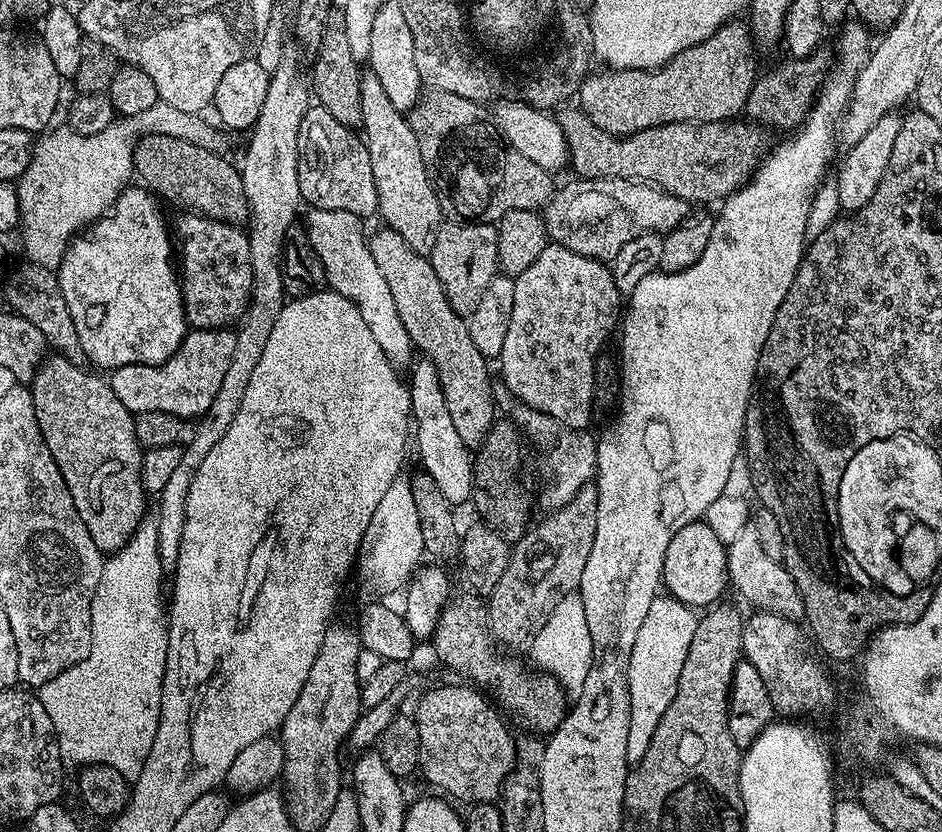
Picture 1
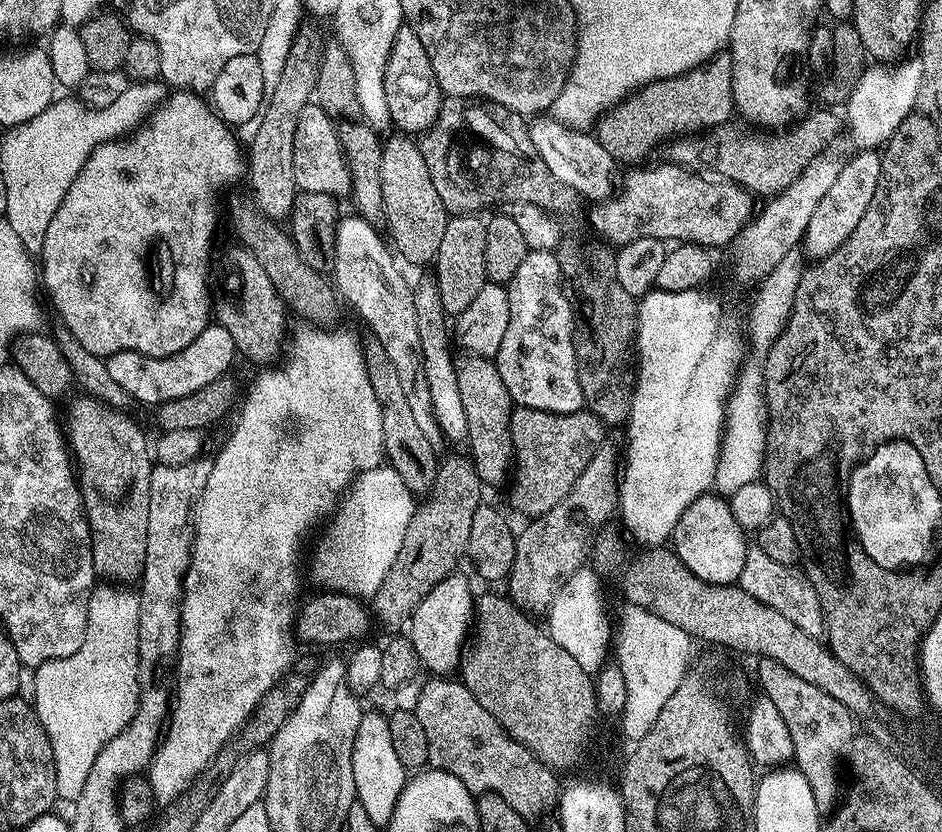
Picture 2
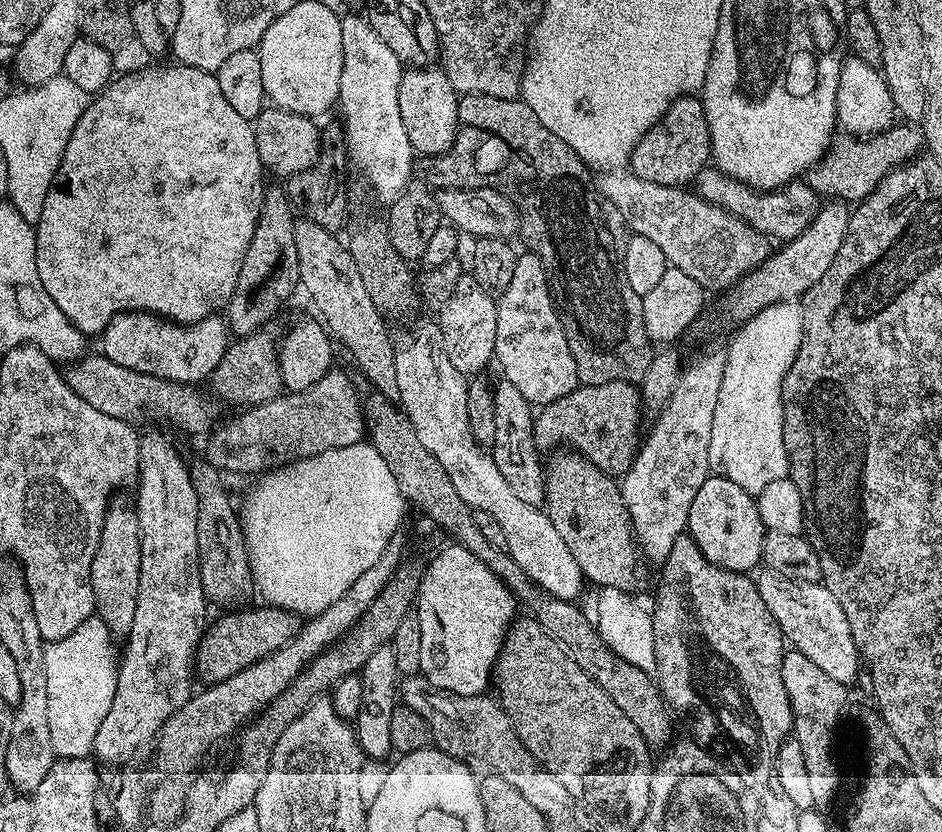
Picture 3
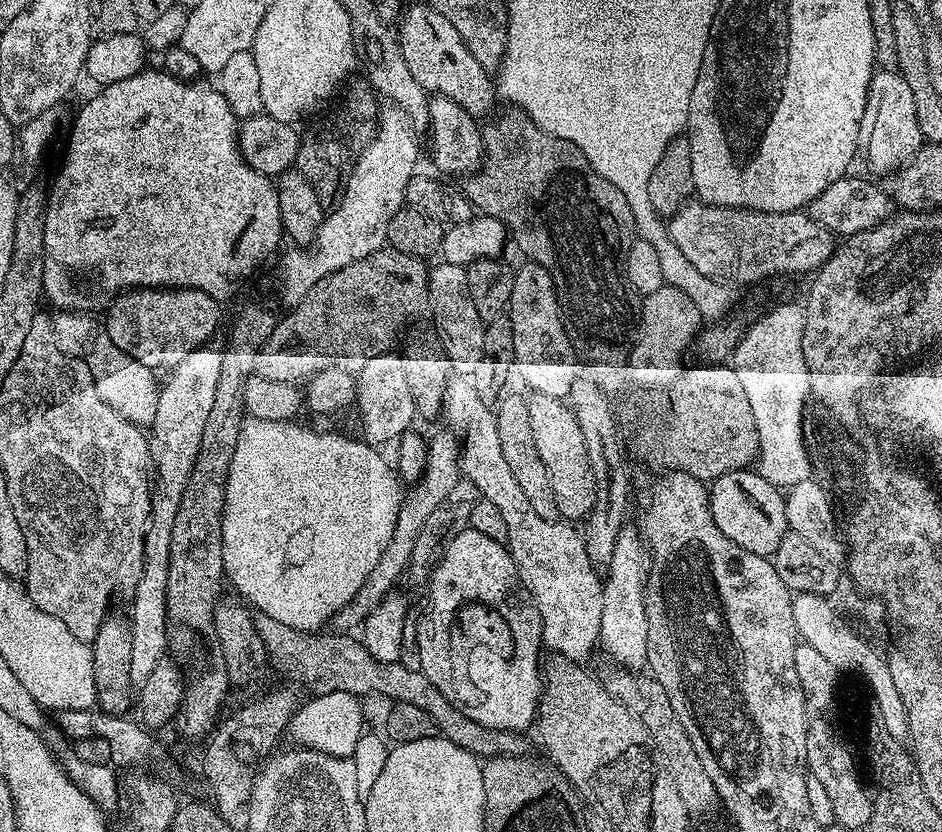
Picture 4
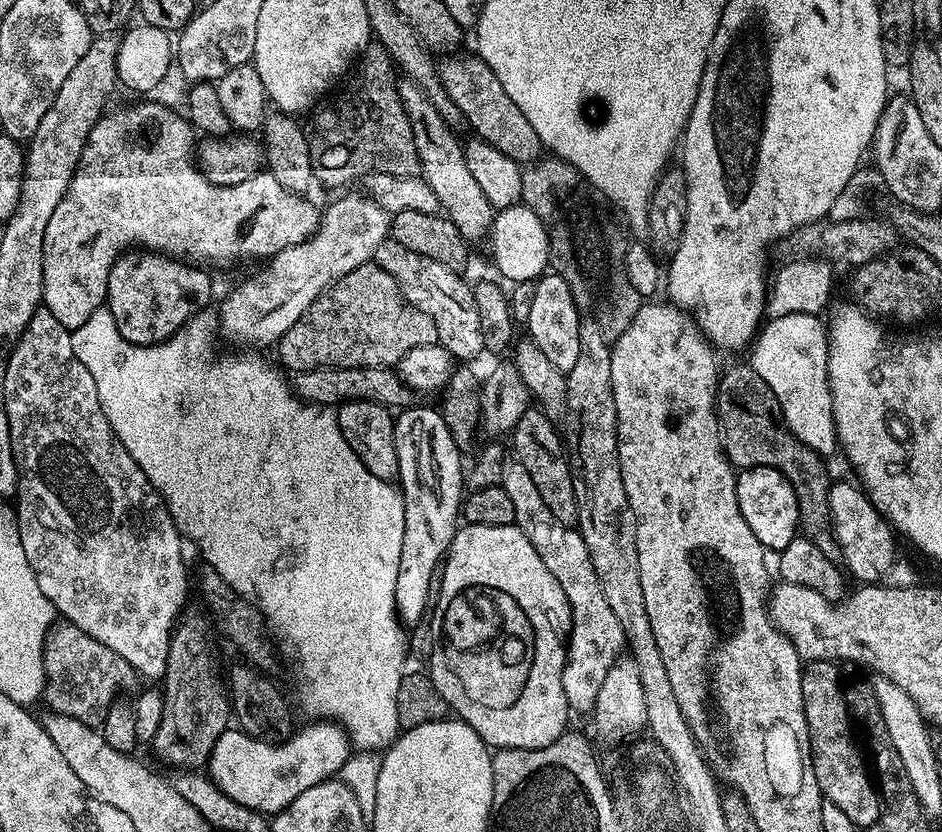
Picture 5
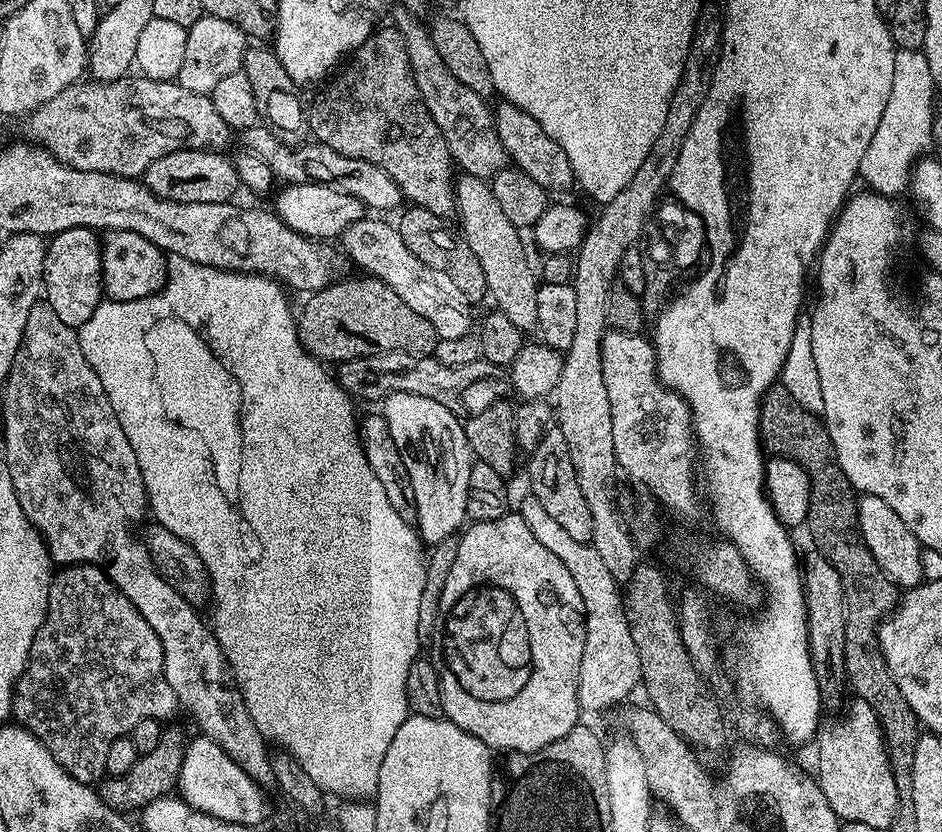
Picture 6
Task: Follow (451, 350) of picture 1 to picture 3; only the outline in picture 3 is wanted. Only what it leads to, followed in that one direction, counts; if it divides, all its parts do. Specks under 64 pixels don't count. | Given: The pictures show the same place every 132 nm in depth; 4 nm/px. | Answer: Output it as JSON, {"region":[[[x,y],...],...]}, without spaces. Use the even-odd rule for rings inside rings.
{"region":[[[503,378],[497,380],[496,389],[492,392],[492,457],[498,470],[502,470],[502,478],[506,478],[516,497],[522,498],[522,502],[527,504],[543,505],[545,465],[542,460],[540,464],[541,453],[532,434],[533,405],[522,398],[521,392],[514,387],[514,382]]]}

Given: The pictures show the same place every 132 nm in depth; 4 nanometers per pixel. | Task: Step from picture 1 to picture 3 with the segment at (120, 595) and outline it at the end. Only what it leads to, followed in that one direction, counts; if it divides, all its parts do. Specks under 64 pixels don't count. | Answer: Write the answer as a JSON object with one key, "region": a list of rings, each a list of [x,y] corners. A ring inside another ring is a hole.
{"region":[[[92,615],[89,620],[82,622],[78,626],[78,630],[74,630],[74,634],[70,634],[61,640],[53,640],[44,649],[44,665],[46,666],[46,674],[48,675],[48,725],[50,726],[50,734],[52,735],[52,749],[60,758],[78,758],[79,756],[87,757],[93,751],[96,735],[98,734],[98,726],[102,726],[102,718],[106,718],[106,714],[110,714],[110,702],[114,702],[114,694],[116,693],[116,670],[118,667],[118,648],[115,648],[114,638],[110,634],[110,630],[106,626],[106,622],[102,622],[97,615]]]}

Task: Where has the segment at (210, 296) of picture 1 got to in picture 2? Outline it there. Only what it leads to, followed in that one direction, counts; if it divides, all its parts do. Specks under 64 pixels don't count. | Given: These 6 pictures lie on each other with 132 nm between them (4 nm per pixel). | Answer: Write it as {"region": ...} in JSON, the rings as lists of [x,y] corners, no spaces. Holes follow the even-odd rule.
{"region":[[[235,246],[224,256],[224,288],[215,289],[214,292],[214,320],[221,324],[234,338],[234,346],[241,357],[245,356],[248,360],[253,360],[260,366],[268,366],[273,363],[272,360],[280,352],[280,347],[285,347],[286,336],[284,340],[284,314],[286,315],[286,305],[278,290],[274,288],[274,283],[269,275],[258,266],[258,261],[254,254],[249,252],[243,246]]]}

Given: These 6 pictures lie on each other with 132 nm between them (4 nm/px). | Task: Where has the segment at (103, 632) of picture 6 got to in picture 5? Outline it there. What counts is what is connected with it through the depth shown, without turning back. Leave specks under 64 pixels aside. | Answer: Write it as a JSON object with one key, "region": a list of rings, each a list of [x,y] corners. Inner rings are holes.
{"region":[[[67,622],[53,623],[48,629],[47,636],[44,637],[44,695],[43,703],[48,703],[47,707],[58,714],[66,714],[70,718],[78,718],[78,722],[91,724],[93,726],[103,725],[108,707],[121,695],[127,688],[132,688],[138,681],[138,674],[122,658],[102,642],[90,638],[78,626]]]}

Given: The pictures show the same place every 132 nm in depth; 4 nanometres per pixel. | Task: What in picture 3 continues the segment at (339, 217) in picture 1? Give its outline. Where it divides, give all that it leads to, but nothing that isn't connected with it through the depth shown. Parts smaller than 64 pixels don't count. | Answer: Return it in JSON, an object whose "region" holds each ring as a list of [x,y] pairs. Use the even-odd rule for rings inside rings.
{"region":[[[435,319],[424,320],[413,328],[397,331],[392,349],[394,370],[398,373],[398,404],[413,423],[419,441],[441,462],[463,501],[476,512],[489,512],[502,526],[502,534],[506,534],[504,548],[536,586],[559,600],[575,601],[576,595],[586,588],[582,570],[574,562],[570,546],[554,530],[547,511],[516,497],[506,478],[502,478],[502,470],[498,470],[491,451],[480,449],[468,417],[469,381],[446,358],[439,323]]]}

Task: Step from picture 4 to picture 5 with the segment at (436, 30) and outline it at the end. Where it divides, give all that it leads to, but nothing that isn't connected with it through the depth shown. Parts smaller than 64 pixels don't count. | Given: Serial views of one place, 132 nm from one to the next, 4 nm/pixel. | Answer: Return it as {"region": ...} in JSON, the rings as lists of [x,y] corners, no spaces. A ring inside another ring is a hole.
{"region":[[[452,54],[439,61],[438,75],[446,94],[452,99],[454,106],[458,106],[463,123],[468,123],[479,139],[494,146],[494,150],[502,150],[502,154],[521,166],[531,165],[541,159],[542,145],[538,130],[534,130],[526,114],[522,114],[522,110],[514,106],[514,98],[510,98],[510,94],[506,94],[502,87],[502,82],[498,82],[498,74],[494,74],[494,70],[490,70],[490,66],[486,66],[479,55],[456,55],[460,54]]]}

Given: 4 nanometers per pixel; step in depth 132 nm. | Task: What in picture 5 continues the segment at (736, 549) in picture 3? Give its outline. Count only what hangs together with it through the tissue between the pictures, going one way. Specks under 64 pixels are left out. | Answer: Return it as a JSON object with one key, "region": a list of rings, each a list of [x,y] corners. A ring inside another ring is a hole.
{"region":[[[746,468],[737,475],[738,510],[746,518],[746,526],[754,530],[754,538],[762,542],[765,550],[779,554],[797,536],[800,528],[800,507],[792,484],[773,468]]]}

